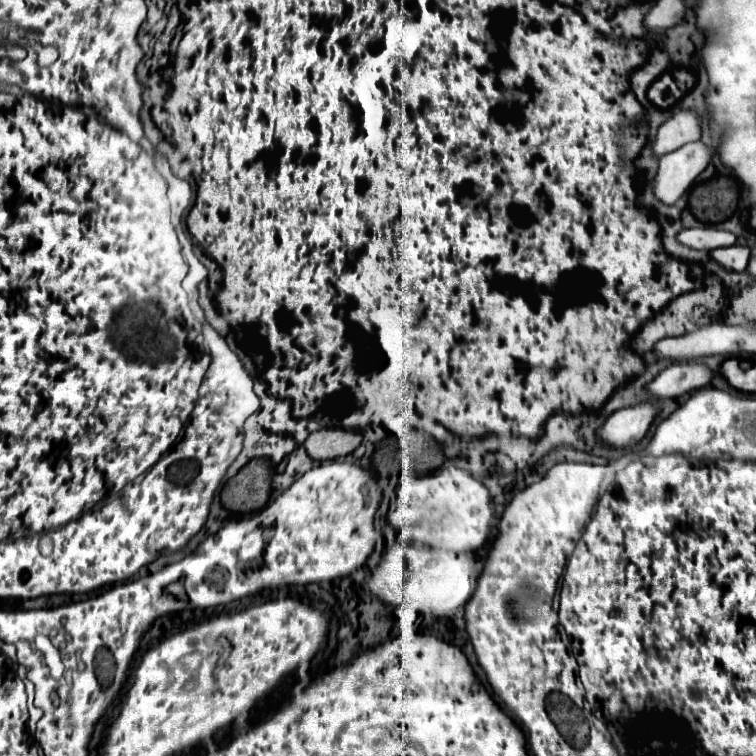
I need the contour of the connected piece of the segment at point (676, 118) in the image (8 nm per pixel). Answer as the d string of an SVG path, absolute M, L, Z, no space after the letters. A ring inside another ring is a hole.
M674 111L658 129L652 143L652 153L662 157L680 149L686 143L700 139L700 117L694 111Z

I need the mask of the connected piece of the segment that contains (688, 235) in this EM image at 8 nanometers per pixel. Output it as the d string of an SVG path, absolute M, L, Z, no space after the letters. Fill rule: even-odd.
M698 227L698 229L682 229L676 235L678 243L698 249L698 251L712 251L718 247L728 247L736 243L736 237L730 231L718 231L710 227Z

